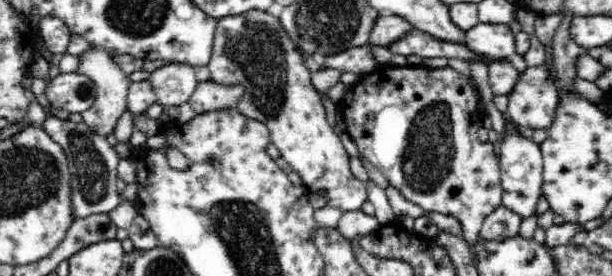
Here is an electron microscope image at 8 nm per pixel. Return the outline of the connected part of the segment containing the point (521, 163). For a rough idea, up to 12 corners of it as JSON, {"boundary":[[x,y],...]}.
{"boundary":[[502,115],[505,207],[525,218],[542,194],[542,151]]}

